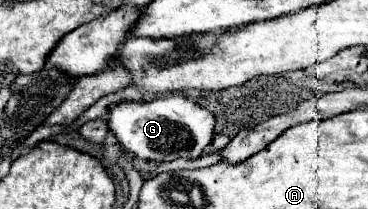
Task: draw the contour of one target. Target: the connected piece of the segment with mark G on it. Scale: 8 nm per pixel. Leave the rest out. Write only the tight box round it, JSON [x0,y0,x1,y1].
[108,95,214,161]

